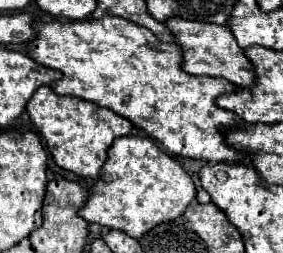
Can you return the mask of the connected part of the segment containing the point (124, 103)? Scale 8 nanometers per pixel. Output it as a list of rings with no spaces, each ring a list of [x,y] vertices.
[[[104,16],[98,20],[88,18],[78,22],[34,22],[34,30],[36,38],[28,44],[28,56],[46,68],[62,72],[62,78],[50,84],[54,92],[62,96],[78,96],[96,106],[114,110],[116,114],[128,118],[134,126],[142,128],[150,138],[158,140],[172,154],[214,162],[242,162],[244,152],[230,148],[220,132],[222,124],[236,124],[236,114],[214,104],[214,98],[226,92],[234,92],[236,86],[224,78],[192,76],[182,72],[182,48],[178,44],[158,42],[150,30],[114,16]]]

